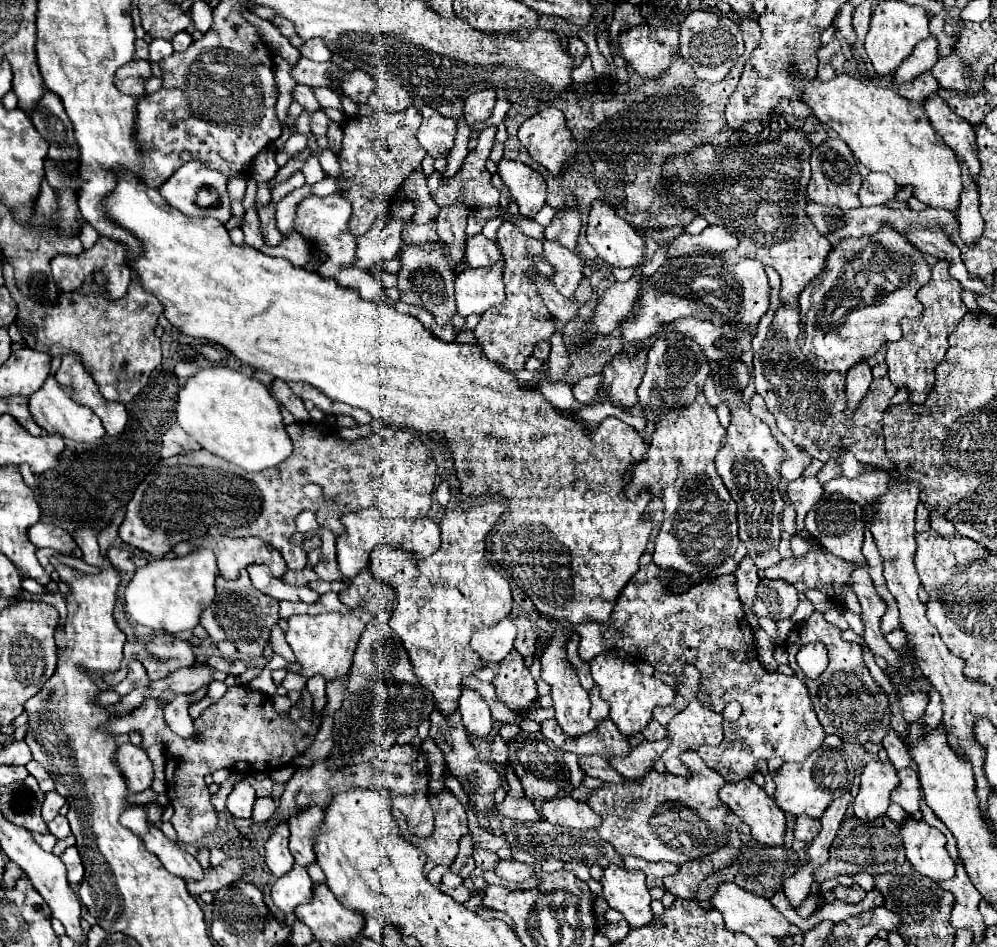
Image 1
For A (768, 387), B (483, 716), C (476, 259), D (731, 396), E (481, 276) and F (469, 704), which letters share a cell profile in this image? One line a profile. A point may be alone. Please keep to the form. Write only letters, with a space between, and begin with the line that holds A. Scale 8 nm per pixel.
A
B F
C
D
E

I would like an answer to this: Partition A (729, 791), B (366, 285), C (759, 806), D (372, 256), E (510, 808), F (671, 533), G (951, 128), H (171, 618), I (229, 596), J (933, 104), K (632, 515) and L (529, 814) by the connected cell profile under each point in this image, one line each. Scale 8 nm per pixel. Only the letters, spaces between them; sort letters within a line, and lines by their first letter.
A C
B
D
E L
F
G J
H
I
K

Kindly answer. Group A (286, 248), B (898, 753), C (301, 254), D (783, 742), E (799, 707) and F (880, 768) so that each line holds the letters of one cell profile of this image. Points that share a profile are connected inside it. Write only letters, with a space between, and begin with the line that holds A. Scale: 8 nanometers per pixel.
A C
B
D E
F

